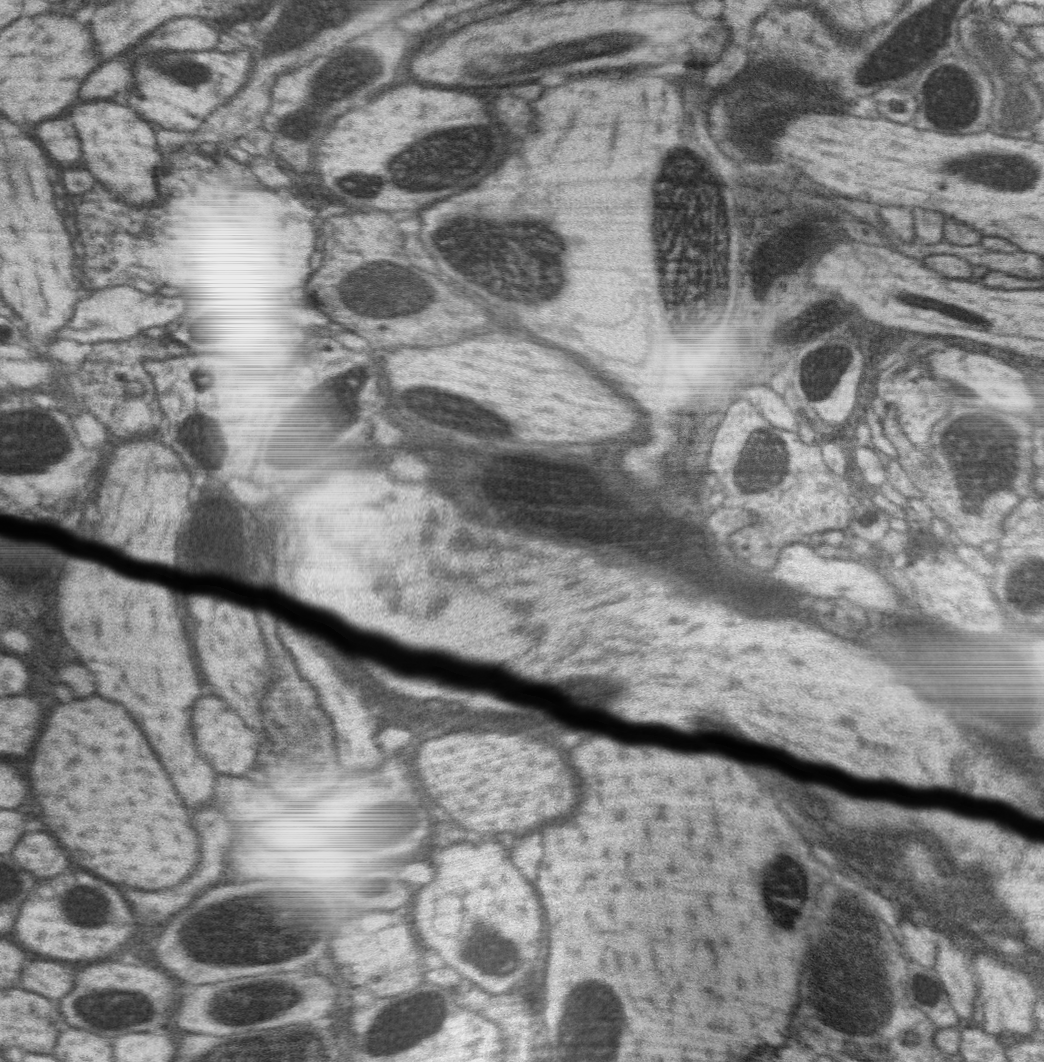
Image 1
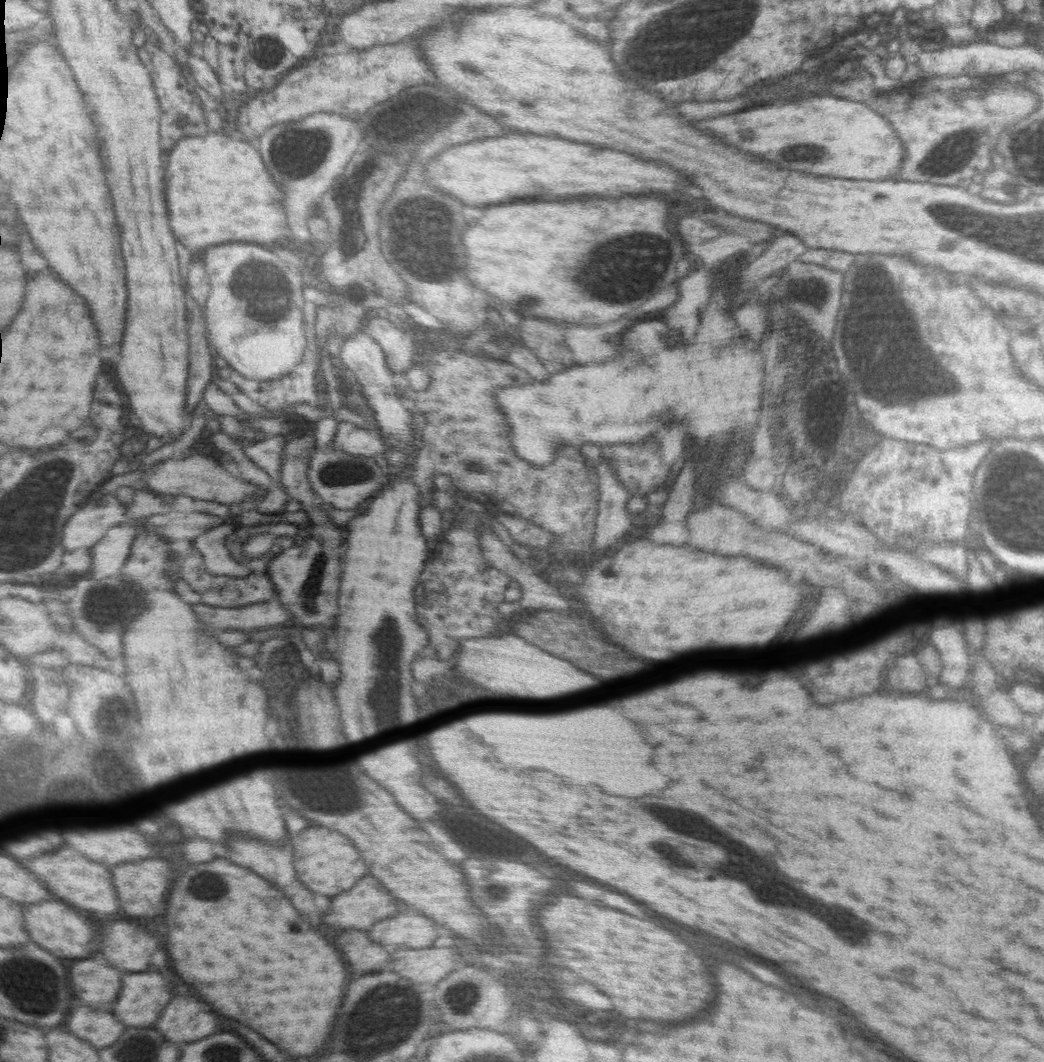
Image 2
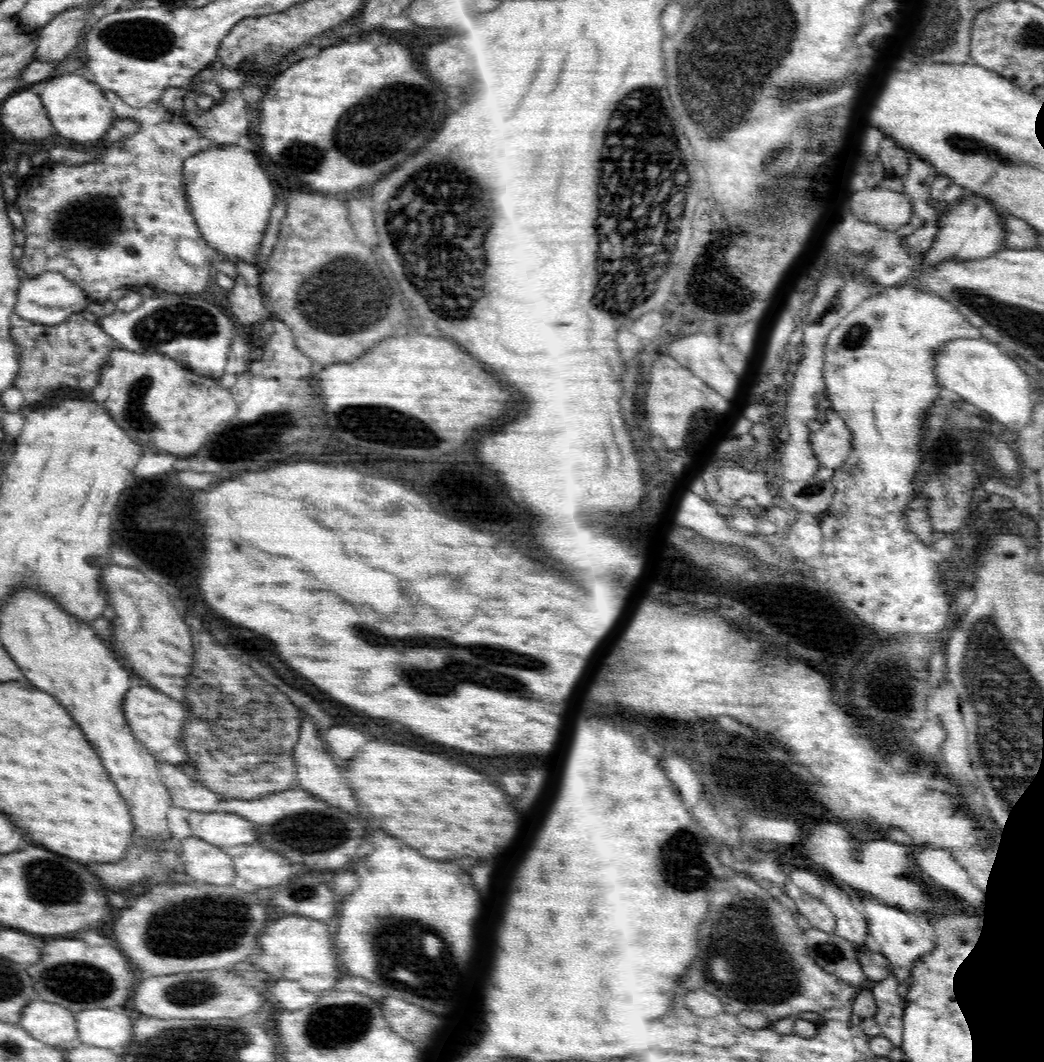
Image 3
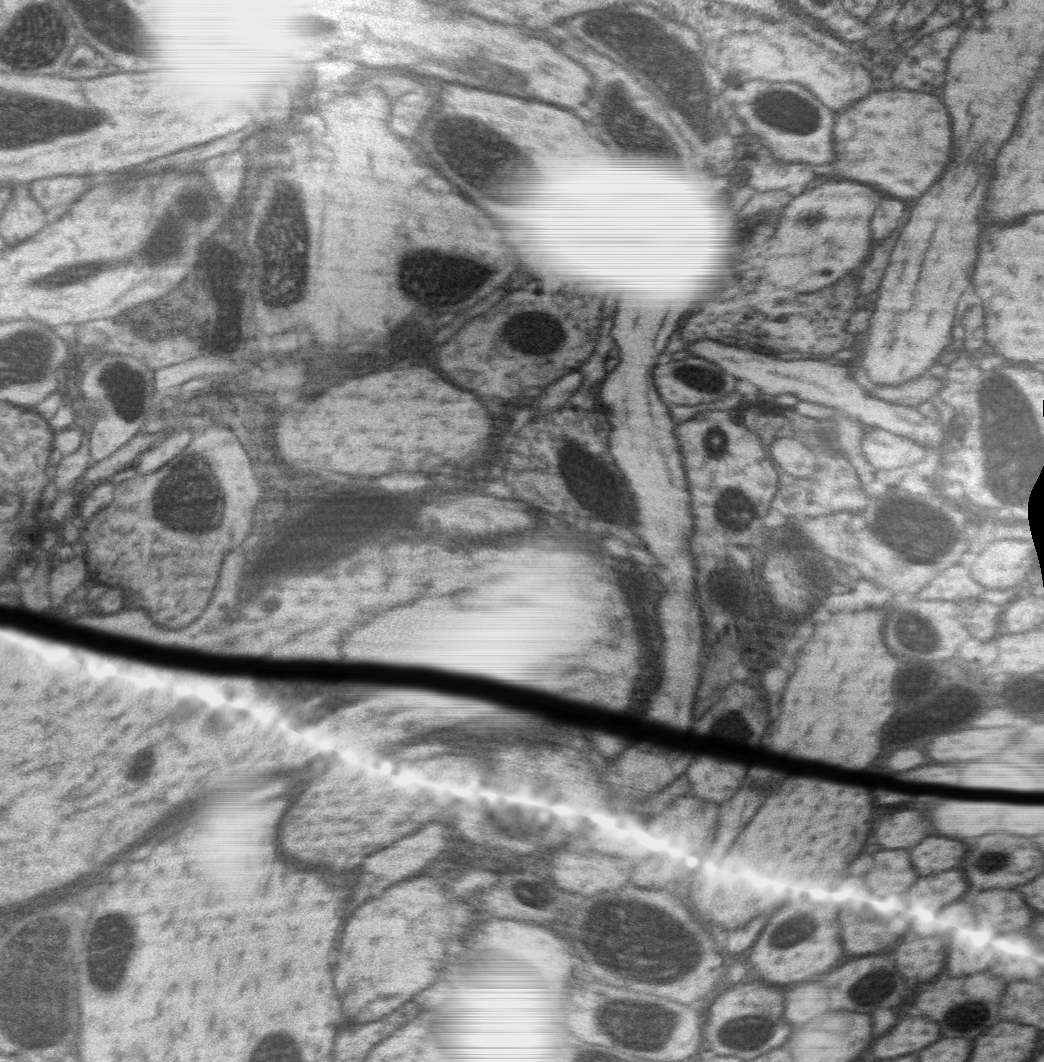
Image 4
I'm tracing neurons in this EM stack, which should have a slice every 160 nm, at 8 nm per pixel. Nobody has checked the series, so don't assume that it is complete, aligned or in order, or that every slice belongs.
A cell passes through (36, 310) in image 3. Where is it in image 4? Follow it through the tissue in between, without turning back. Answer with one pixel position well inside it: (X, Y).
(823, 382)

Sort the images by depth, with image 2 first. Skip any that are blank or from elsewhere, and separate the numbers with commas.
2, 4, 1, 3

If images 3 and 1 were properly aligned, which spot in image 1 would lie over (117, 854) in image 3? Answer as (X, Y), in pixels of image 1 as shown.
(165, 872)

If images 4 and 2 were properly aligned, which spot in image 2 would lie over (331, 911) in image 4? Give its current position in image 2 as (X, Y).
(632, 1057)

